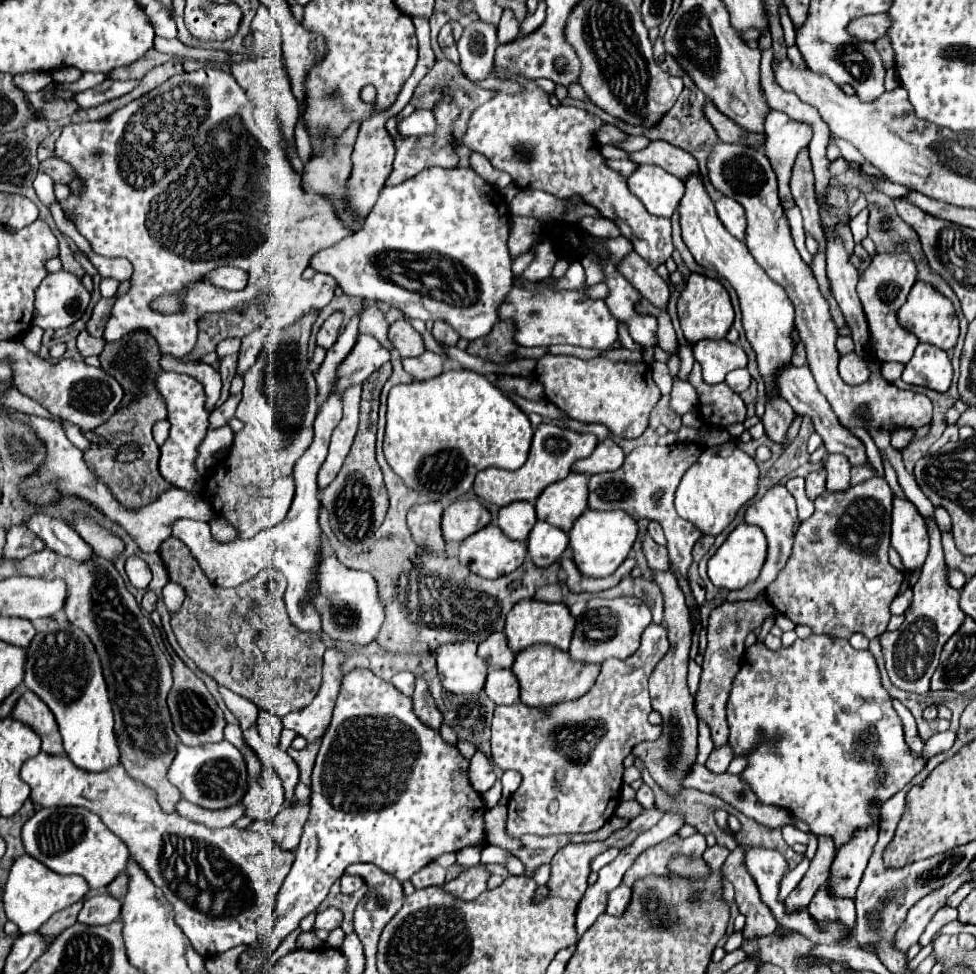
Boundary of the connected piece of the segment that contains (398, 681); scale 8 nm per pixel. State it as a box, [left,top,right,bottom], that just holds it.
[391,671,415,697]

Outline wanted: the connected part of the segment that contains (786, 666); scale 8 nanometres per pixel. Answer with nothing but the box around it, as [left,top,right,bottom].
[727,635,925,847]

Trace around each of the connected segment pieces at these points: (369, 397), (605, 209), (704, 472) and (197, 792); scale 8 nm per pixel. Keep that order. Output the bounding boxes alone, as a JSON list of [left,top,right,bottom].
[[321,363,393,545],[463,67,673,269],[675,442,759,535],[169,739,247,809]]

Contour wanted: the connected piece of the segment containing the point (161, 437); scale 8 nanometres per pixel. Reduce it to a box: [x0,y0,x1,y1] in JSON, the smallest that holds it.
[153,421,169,445]

